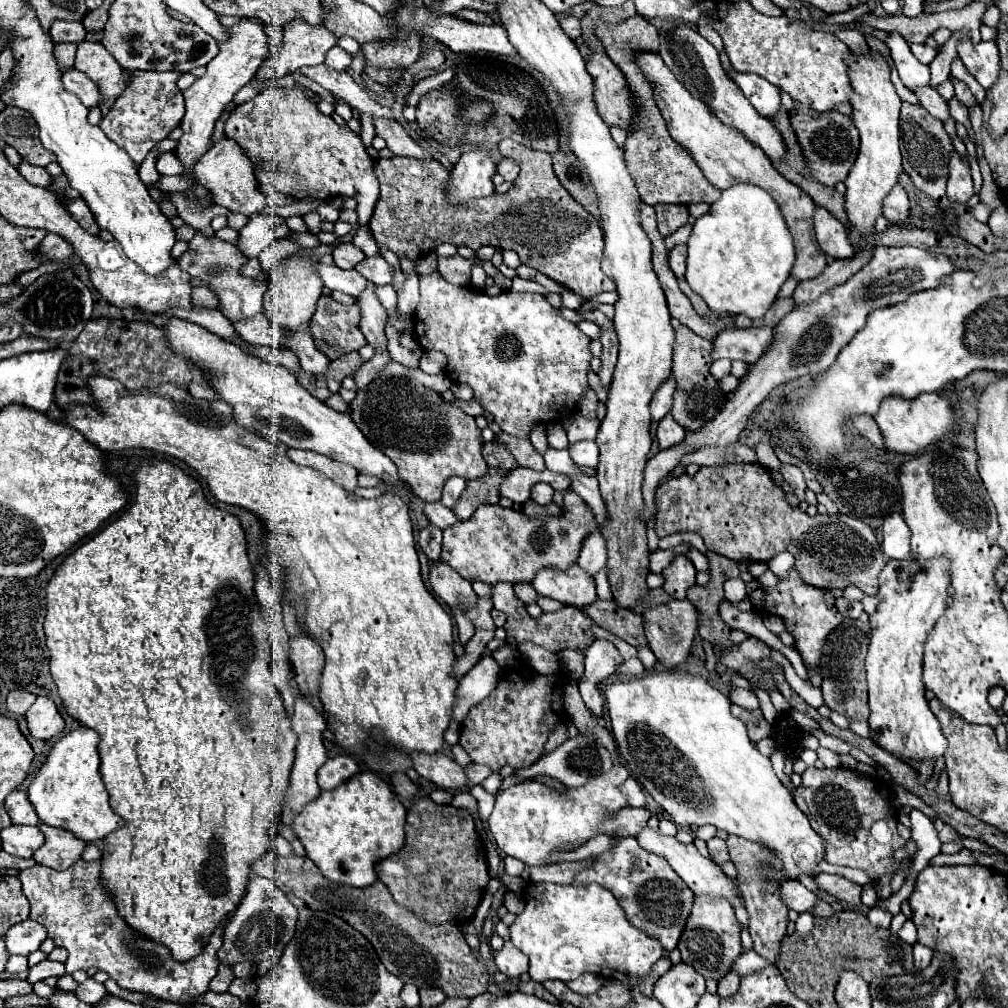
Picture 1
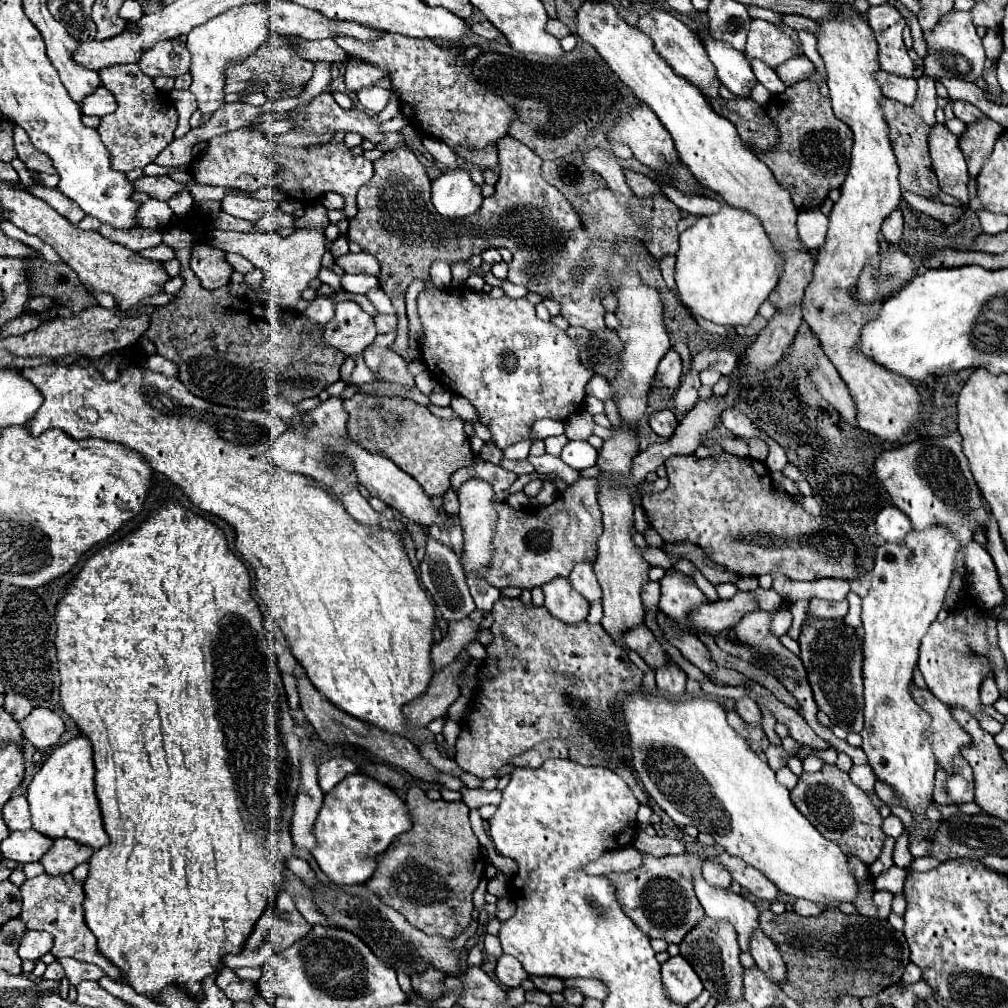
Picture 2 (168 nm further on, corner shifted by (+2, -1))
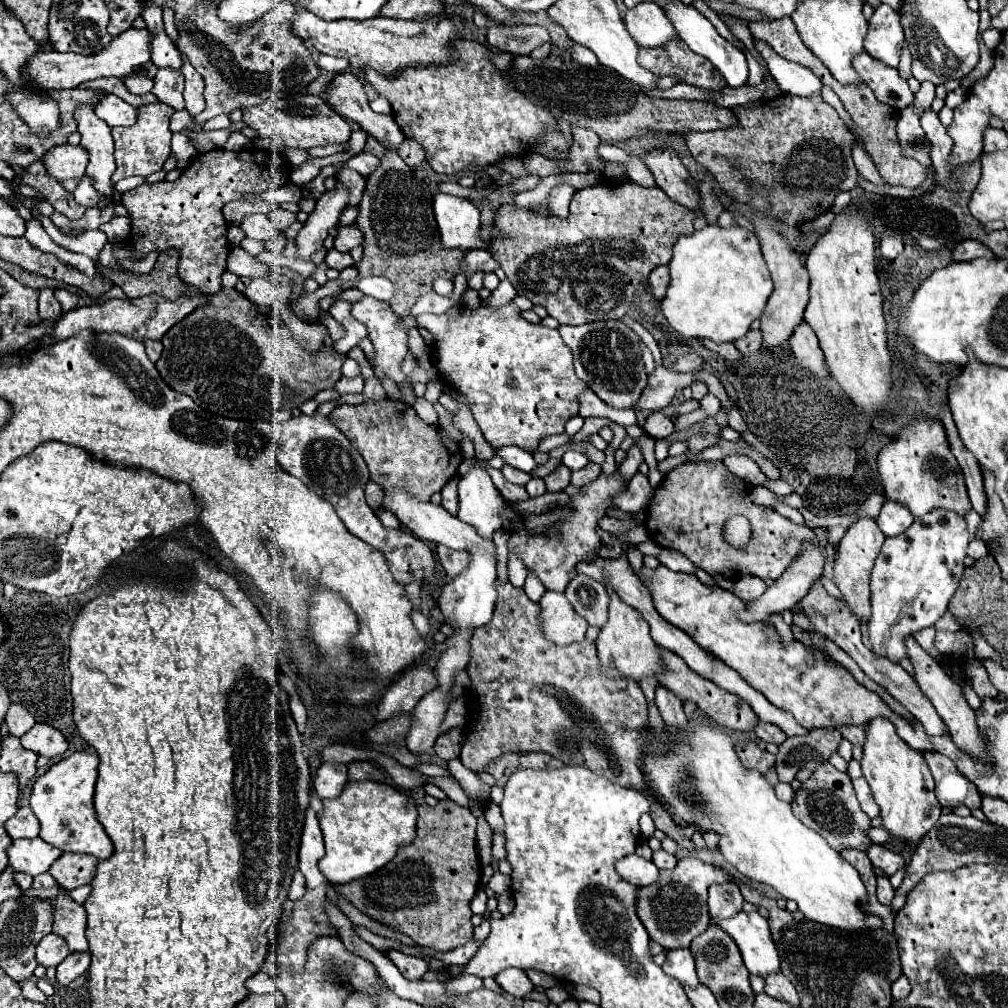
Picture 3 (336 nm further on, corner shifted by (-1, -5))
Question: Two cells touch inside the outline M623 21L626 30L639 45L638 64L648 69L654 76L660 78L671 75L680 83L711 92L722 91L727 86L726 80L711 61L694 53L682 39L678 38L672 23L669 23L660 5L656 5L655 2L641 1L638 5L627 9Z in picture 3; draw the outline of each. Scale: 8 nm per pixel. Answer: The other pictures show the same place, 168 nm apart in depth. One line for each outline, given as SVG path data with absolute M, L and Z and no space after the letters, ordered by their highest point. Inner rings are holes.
M641 1L630 7L623 17L626 30L641 47L662 47L678 35L662 7L655 2Z
M672 39L662 45L662 47L647 48L639 46L638 64L645 67L654 76L664 77L671 75L676 77L680 83L688 84L697 88L706 89L711 92L719 92L727 86L726 80L720 74L720 71L712 65L711 61L697 55L682 41L682 39Z

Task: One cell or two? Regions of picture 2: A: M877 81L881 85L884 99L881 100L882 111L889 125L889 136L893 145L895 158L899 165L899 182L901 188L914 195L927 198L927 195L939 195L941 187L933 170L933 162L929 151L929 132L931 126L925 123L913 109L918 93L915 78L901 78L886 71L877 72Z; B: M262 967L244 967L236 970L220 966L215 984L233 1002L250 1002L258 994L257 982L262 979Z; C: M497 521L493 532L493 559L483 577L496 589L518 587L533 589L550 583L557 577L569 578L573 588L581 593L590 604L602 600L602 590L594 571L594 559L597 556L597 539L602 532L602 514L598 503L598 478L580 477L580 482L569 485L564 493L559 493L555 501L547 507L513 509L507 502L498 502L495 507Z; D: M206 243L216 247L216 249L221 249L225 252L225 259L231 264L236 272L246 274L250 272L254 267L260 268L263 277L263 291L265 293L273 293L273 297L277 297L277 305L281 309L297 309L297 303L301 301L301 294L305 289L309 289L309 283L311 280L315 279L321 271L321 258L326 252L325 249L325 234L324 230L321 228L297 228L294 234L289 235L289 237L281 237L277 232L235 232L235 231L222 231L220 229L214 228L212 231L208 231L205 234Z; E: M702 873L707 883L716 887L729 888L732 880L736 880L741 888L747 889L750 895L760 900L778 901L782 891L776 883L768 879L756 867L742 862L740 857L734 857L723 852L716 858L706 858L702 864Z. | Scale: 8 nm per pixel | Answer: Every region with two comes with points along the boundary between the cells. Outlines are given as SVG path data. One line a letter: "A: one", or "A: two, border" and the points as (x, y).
A: two, border (884, 98), (892, 98), (911, 106)
B: two, border (234, 970), (241, 978), (256, 984)
C: two, border (593, 562), (591, 560), (579, 561), (572, 568), (568, 577)
D: two, border (225, 252), (237, 252), (254, 266)
E: two, border (715, 858), (726, 868), (732, 879)

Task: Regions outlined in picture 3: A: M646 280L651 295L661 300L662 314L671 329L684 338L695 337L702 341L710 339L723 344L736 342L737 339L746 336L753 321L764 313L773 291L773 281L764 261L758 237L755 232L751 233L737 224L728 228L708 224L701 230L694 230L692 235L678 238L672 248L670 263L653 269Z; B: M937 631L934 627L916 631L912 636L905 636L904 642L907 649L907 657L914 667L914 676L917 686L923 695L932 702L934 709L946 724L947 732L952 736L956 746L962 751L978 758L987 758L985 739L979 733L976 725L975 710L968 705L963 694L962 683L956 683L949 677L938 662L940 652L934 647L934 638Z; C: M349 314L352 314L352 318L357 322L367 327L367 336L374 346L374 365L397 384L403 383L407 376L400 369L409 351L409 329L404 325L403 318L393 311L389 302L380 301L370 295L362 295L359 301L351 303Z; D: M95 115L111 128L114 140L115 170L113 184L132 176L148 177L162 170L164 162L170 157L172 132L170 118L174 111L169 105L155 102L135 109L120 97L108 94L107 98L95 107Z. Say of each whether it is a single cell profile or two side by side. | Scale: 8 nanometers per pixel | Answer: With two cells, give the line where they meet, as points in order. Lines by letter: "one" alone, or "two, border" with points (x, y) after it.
A: two, border (667, 265), (669, 279), (662, 299)
B: two, border (912, 636), (928, 653), (937, 658)
C: one
D: two, border (137, 109), (136, 120), (129, 126), (115, 126), (111, 128)

